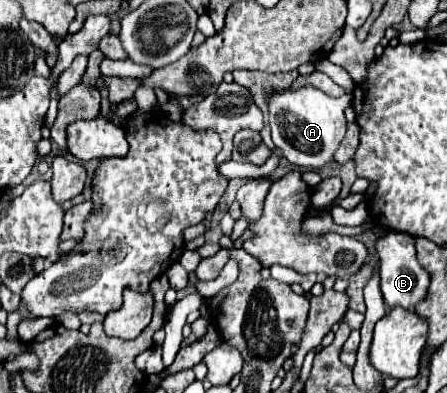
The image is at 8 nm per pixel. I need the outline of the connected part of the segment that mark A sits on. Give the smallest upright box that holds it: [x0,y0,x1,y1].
[269,84,351,168]

